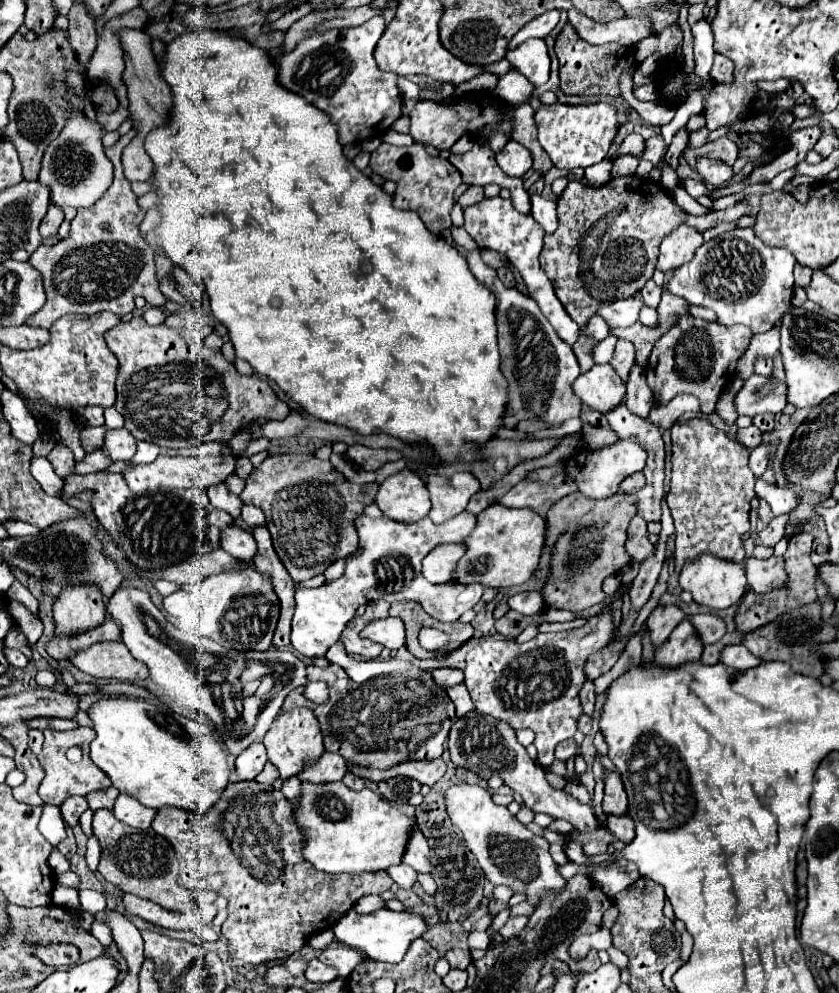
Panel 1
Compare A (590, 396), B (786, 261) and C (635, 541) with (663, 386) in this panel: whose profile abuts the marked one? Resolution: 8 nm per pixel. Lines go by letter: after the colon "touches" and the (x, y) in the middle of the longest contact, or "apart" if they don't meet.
A: apart
B: touches (735, 324)
C: apart

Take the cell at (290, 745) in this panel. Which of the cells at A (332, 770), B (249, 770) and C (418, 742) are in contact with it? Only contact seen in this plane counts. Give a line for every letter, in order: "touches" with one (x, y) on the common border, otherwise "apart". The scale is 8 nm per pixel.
A: touches (310, 761)
B: touches (265, 750)
C: touches (315, 717)

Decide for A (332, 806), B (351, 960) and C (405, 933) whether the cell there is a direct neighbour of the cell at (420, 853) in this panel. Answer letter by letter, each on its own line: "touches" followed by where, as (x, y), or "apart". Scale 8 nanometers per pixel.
A: touches (406, 843)
B: apart
C: apart

